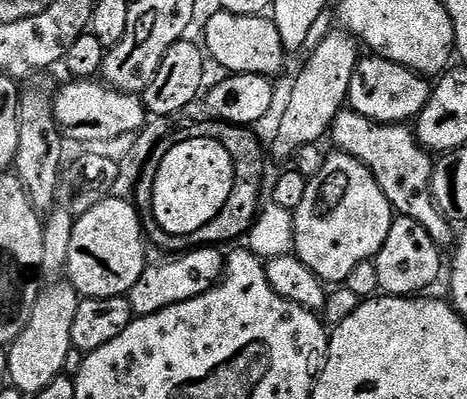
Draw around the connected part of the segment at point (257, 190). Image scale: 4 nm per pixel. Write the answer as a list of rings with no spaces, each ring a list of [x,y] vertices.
[[[180,112],[170,116],[161,116],[161,124],[157,124],[157,128],[153,128],[152,149],[155,154],[160,153],[166,145],[178,144],[181,140],[211,138],[215,142],[219,142],[223,146],[223,150],[227,150],[227,154],[231,154],[231,162],[235,170],[231,194],[228,196],[223,210],[219,210],[219,214],[215,214],[215,218],[211,218],[211,222],[207,222],[207,226],[203,226],[198,232],[192,232],[186,236],[172,237],[171,244],[174,244],[177,250],[192,250],[206,246],[226,246],[225,244],[239,239],[240,236],[241,239],[248,237],[259,207],[263,202],[263,199],[261,200],[263,198],[262,188],[264,178],[267,175],[267,169],[265,169],[267,148],[265,144],[261,145],[260,138],[253,131],[252,127],[230,124],[213,116],[205,120],[183,120]]]

